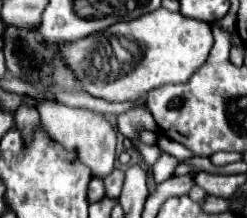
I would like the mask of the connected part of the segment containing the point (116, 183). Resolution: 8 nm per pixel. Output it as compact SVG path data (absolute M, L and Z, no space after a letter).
M114 169L114 171L104 179L106 195L108 195L108 197L118 197L120 191L122 191L122 183L124 183L124 171Z

